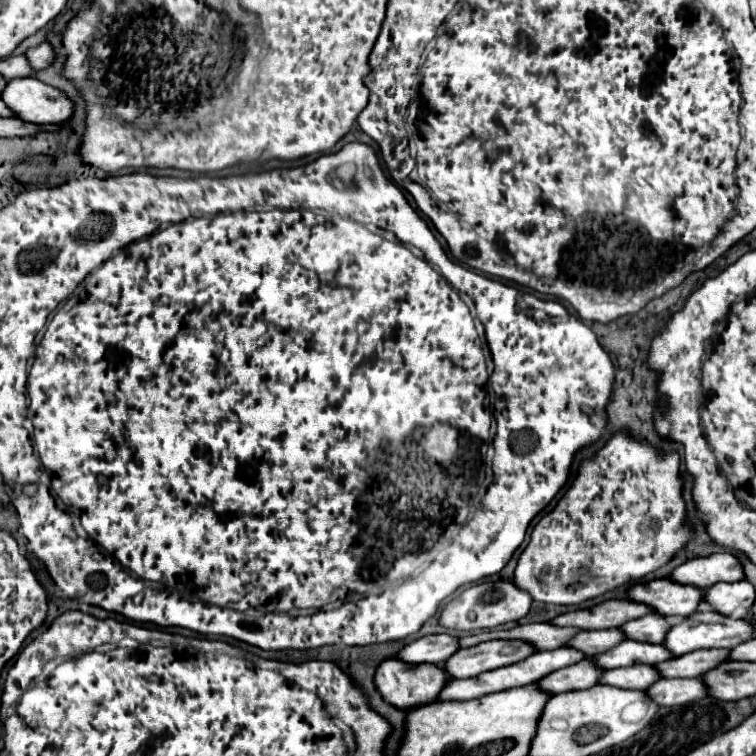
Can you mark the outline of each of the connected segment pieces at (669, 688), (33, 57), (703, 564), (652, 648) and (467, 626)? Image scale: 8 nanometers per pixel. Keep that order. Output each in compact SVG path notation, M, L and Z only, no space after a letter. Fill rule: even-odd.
M698 677L696 679L660 679L660 683L654 683L646 691L662 707L684 705L684 703L708 697L708 687Z
M42 43L42 45L34 47L34 49L28 49L26 57L28 57L30 65L34 67L34 71L46 69L46 67L50 67L54 63L54 51L52 51L50 43Z
M714 553L708 557L698 557L692 561L686 561L674 573L670 579L686 585L696 585L700 589L708 589L714 583L720 581L742 581L744 575L744 565L742 561L732 555L732 553ZM698 581L714 581L714 583L698 583Z
M624 641L620 647L606 651L606 655L598 655L600 663L608 669L616 667L628 667L636 663L646 663L646 665L656 665L662 661L672 659L674 655L664 647L664 645L652 645L652 643L642 643L642 641Z
M482 581L478 585L468 587L460 597L456 597L444 607L440 615L440 625L460 631L492 629L496 625L522 619L530 611L530 605L532 597L528 595L528 591L516 587L512 581Z

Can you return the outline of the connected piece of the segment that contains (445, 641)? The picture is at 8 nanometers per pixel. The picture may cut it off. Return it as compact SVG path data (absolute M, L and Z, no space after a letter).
M426 635L416 639L414 643L406 645L400 653L398 659L406 663L434 663L434 665L444 665L448 655L454 655L460 649L460 643L452 635Z

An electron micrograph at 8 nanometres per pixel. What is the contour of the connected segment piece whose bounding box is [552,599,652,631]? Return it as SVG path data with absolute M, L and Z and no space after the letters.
M612 599L604 601L600 605L594 605L590 609L582 611L570 611L566 615L558 615L552 623L562 627L580 627L580 629L612 629L622 627L624 623L632 619L640 619L644 615L652 613L652 607L644 603L636 603L632 599Z

